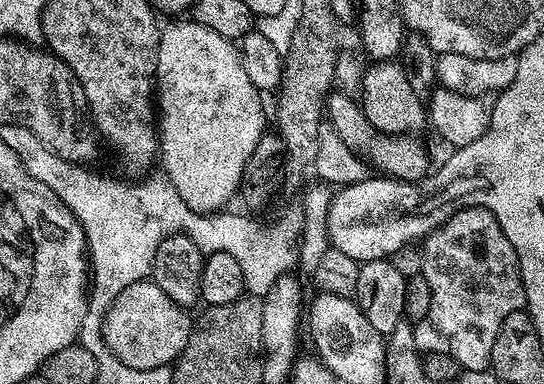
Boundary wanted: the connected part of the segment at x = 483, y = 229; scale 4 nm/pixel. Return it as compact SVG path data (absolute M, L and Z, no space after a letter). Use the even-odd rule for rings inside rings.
M466 204L463 207L442 222L446 230L435 225L433 228L438 234L430 230L425 235L420 276L424 280L430 278L428 288L434 286L434 322L438 322L438 330L446 330L446 334L466 334L466 330L474 326L474 334L478 334L478 362L489 366L500 324L504 324L512 312L525 307L526 293L518 257L496 216L483 206ZM446 318L470 318L470 322L446 322Z

